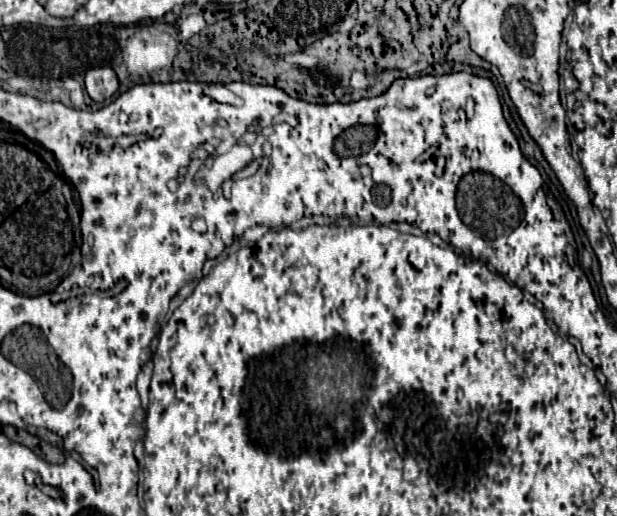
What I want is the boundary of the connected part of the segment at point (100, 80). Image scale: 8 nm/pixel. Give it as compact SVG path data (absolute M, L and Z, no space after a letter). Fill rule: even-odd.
M92 68L86 74L86 90L92 100L104 102L118 90L118 78L112 68Z

